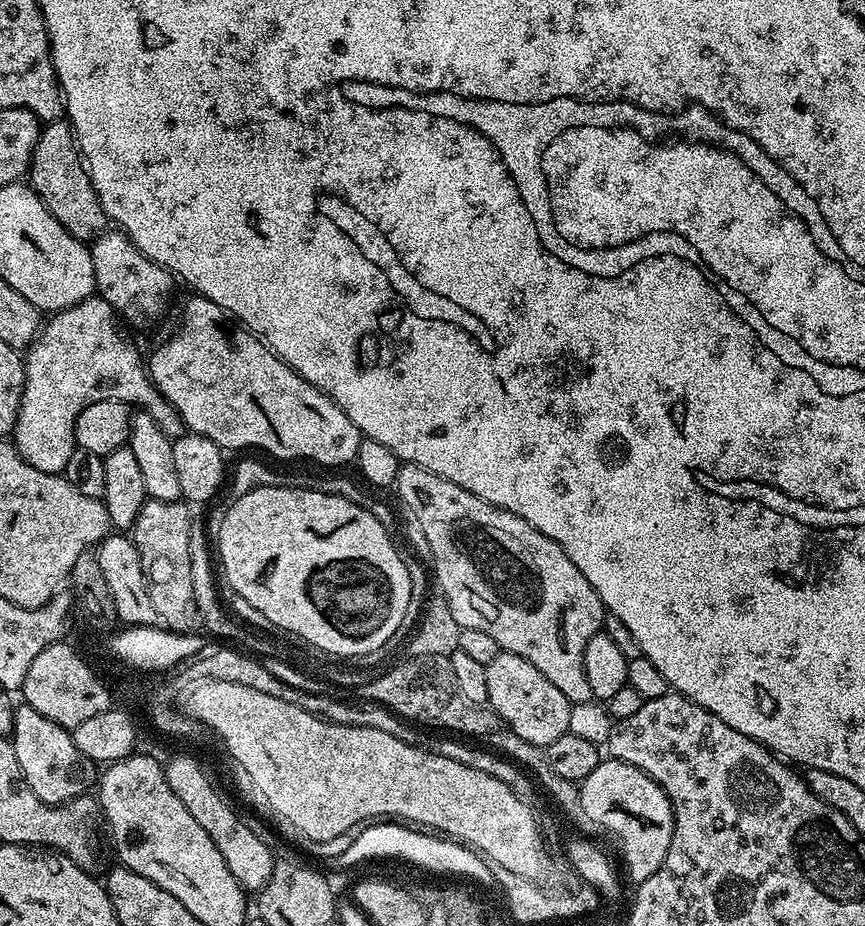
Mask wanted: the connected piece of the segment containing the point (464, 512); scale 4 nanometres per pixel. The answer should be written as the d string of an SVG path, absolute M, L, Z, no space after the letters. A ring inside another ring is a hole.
M401 463L394 492L412 511L428 543L428 552L436 567L435 583L436 580L440 583L439 591L446 598L450 614L454 614L454 622L458 622L460 629L482 630L493 636L503 651L518 654L518 658L526 658L526 662L538 666L538 670L566 694L569 704L593 700L590 681L586 678L584 651L586 642L603 629L606 609L594 586L586 582L586 574L566 558L566 550L562 550L554 538L546 538L546 534L534 530L534 526L518 514L494 506L478 498L478 494L470 494L470 490L462 490L462 486L417 464Z

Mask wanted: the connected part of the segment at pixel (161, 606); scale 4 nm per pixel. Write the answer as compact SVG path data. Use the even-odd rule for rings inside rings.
M148 498L130 529L131 538L140 551L144 573L148 576L150 599L154 602L159 623L178 633L199 633L202 628L191 577L193 517L193 509L183 499L162 502Z

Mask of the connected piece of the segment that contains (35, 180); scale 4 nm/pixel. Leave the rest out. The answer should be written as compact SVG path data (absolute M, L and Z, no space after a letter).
M67 119L53 120L41 127L26 180L42 198L50 214L54 214L54 218L62 222L64 229L74 234L74 238L91 242L105 231L106 217L102 210L102 202L90 182L88 169L84 166L80 149L76 147L76 134Z

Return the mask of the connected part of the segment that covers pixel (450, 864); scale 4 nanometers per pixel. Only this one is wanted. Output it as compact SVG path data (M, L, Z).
M389 822L386 825L374 825L368 828L346 850L345 854L335 857L334 862L342 868L348 868L360 862L376 858L396 858L410 862L430 872L466 876L473 878L474 881L484 886L488 886L493 882L495 874L489 861L469 845L400 822Z

